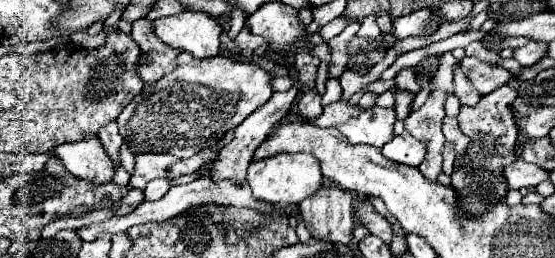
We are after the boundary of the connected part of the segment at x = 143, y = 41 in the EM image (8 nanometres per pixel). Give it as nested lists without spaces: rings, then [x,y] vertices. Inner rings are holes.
[[[139,19],[133,23],[133,41],[141,47],[141,59],[137,63],[137,73],[143,83],[155,83],[169,71],[177,67],[177,55],[179,49],[173,49],[165,45],[159,37],[153,33],[153,25],[147,19]]]

